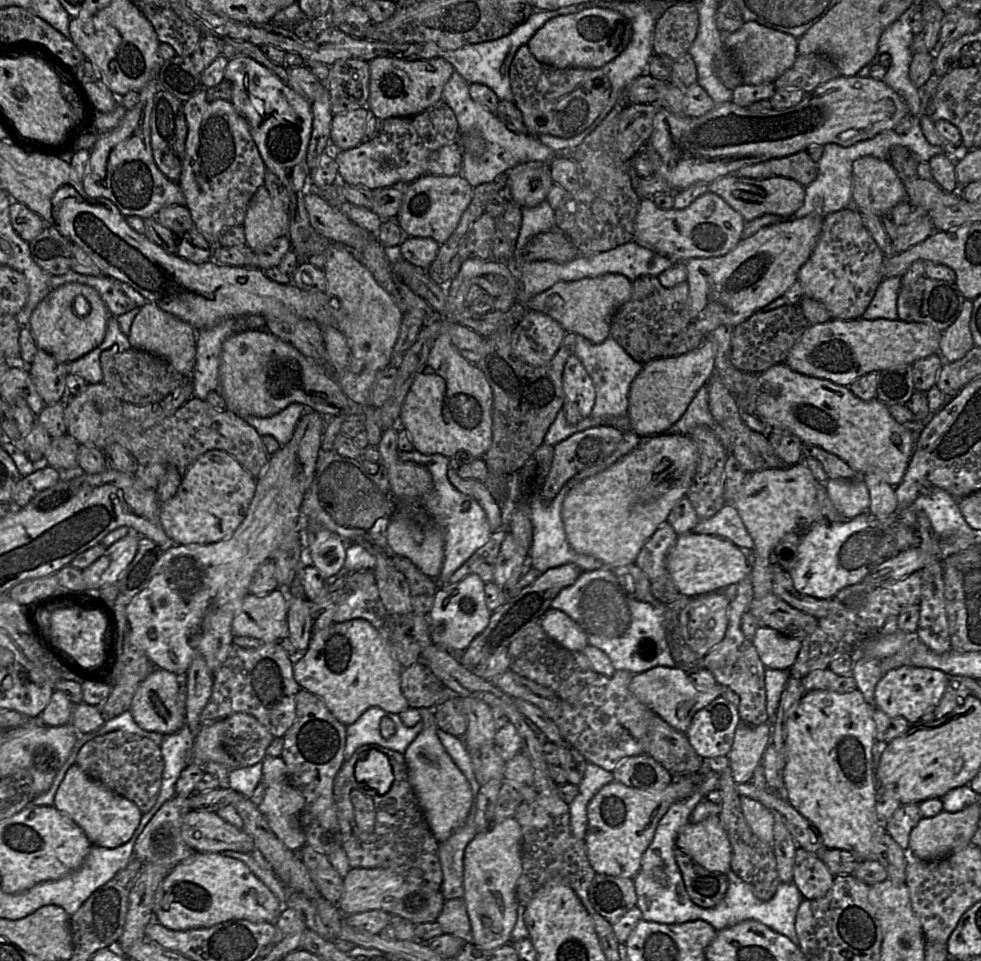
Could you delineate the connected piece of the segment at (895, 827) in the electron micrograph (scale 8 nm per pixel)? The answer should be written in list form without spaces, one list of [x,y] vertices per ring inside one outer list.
[[[901,804],[885,824],[885,831],[902,849],[908,850],[910,832],[921,818],[918,804]]]

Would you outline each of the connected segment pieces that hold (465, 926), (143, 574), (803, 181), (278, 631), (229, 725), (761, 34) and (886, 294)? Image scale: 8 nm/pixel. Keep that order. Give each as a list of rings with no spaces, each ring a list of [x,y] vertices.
[[[463,898],[445,901],[436,922],[441,926],[444,933],[471,942],[471,927]]]
[[[140,537],[137,552],[121,573],[116,585],[119,592],[132,599],[145,588],[156,572],[162,550],[154,541]]]
[[[800,151],[787,157],[769,159],[742,167],[732,175],[752,179],[786,177],[806,187],[817,178],[818,165],[807,151]]]
[[[277,589],[267,595],[247,594],[241,604],[240,611],[232,621],[233,636],[247,636],[262,643],[278,642],[287,636],[288,598],[283,589]]]
[[[235,713],[222,722],[222,743],[237,768],[250,767],[263,760],[274,736],[256,718],[246,713]]]
[[[755,21],[744,22],[738,30],[723,39],[723,46],[731,52],[746,85],[774,82],[794,64],[798,55],[797,45],[798,39],[794,36]]]
[[[901,277],[884,278],[862,317],[867,320],[898,320],[897,302],[900,288]]]

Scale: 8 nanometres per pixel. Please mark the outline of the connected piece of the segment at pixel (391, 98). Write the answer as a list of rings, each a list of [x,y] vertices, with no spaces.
[[[377,57],[369,62],[371,115],[383,120],[390,117],[407,117],[418,114],[442,100],[442,92],[454,72],[453,65],[442,57],[406,60],[394,57]]]

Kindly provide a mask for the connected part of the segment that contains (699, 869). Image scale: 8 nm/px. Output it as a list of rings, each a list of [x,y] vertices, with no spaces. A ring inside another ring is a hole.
[[[677,847],[673,854],[691,901],[701,908],[719,905],[729,887],[727,874],[708,871]]]

